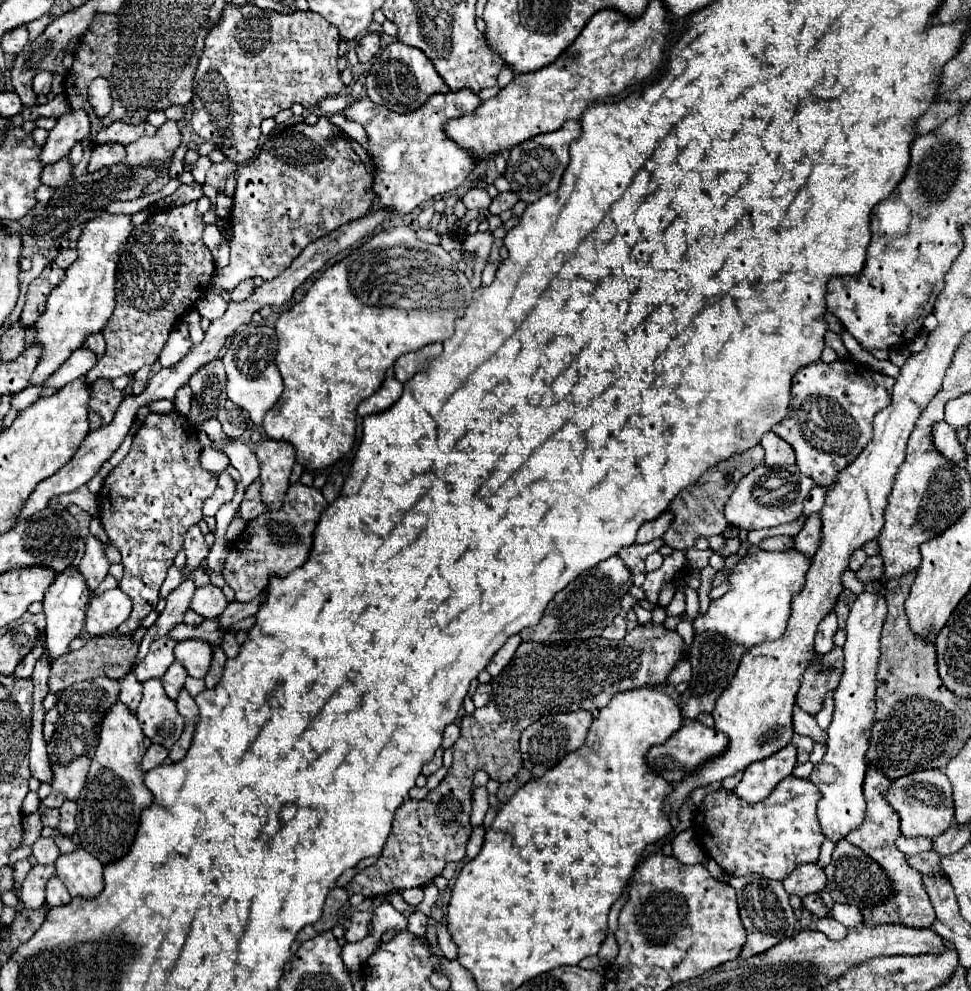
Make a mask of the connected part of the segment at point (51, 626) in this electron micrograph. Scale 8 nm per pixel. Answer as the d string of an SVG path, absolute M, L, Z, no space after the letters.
M67 568L63 574L55 578L55 582L47 590L47 600L43 600L45 616L47 616L47 662L53 664L59 656L69 652L69 644L73 638L77 638L83 632L85 624L85 608L89 602L89 588L83 582L83 576L77 574L77 570Z

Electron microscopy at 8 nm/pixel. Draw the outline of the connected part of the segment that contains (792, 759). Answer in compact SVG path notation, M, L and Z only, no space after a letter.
M789 744L787 748L779 750L771 758L763 758L763 762L753 762L745 768L743 780L733 790L739 798L747 802L761 802L765 800L773 788L787 778L793 768L797 766L797 748Z

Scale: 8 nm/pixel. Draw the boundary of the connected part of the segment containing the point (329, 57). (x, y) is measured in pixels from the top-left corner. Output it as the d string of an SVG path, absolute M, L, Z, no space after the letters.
M255 4L225 6L219 22L205 40L205 50L195 74L195 98L191 100L193 118L191 126L195 134L217 146L227 160L243 164L255 156L261 138L261 122L275 118L281 110L291 108L295 102L311 108L329 96L337 96L345 90L337 70L337 46L339 32L323 16L315 12L279 14L261 10Z

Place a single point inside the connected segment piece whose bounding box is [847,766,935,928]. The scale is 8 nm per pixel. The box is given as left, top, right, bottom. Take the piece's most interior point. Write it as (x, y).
(909, 907)

